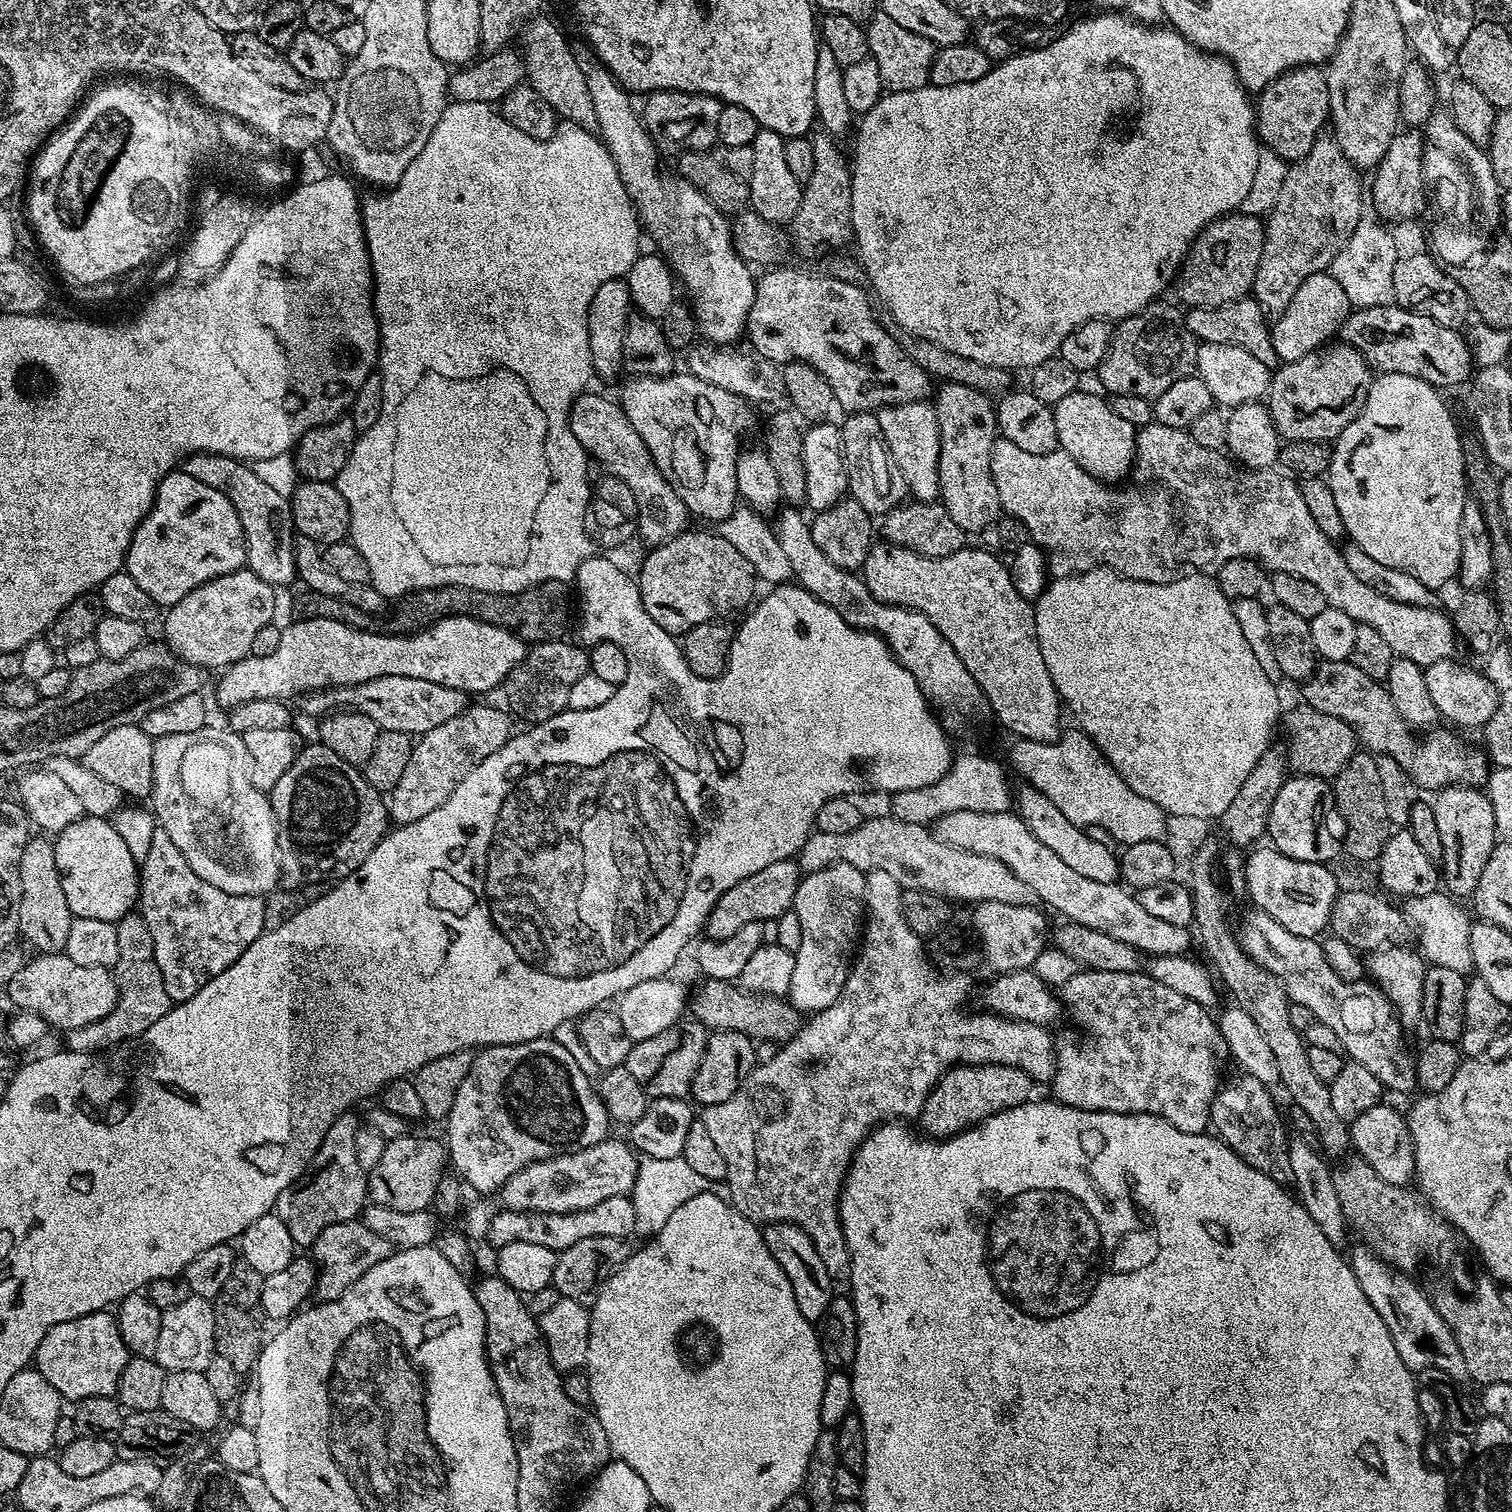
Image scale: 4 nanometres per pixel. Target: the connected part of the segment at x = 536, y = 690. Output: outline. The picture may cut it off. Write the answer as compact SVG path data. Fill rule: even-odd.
M564 638L543 640L540 644L531 645L525 651L522 663L516 664L504 680L502 693L508 699L507 707L517 717L520 715L528 720L524 722L529 725L541 724L565 711L574 682L589 672L587 651L579 643L567 644L566 641Z

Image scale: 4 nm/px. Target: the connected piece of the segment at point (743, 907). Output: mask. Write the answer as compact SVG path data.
M790 859L774 862L774 866L766 866L766 870L758 870L758 874L750 874L750 878L738 882L738 886L730 886L730 890L726 890L726 894L722 894L710 910L706 925L707 939L725 940L730 938L730 934L742 930L742 926L750 926L750 922L778 920L783 912L791 909L801 879L802 873L797 861Z

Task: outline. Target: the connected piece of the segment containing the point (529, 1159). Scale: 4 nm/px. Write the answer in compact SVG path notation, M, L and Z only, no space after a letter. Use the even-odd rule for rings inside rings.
M540 1036L530 1042L518 1042L517 1044L489 1044L486 1048L481 1048L473 1055L470 1074L466 1074L466 1079L462 1081L462 1086L458 1086L458 1094L454 1098L454 1106L450 1106L450 1114L446 1121L448 1127L448 1140L446 1139L446 1156L456 1169L455 1175L460 1180L470 1182L482 1194L488 1191L498 1190L507 1180L518 1170L522 1170L528 1164L533 1164L539 1160L549 1160L552 1156L561 1156L567 1152L577 1152L579 1148L589 1148L598 1142L602 1142L609 1135L608 1126L610 1119L606 1106L600 1100L600 1095L594 1087L593 1081L588 1081L588 1076L584 1073L582 1065L576 1061L576 1056L564 1044L559 1044L556 1038Z

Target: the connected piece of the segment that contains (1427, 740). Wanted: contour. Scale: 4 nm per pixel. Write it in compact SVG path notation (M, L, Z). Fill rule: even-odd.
M1326 660L1317 663L1315 672L1303 681L1302 688L1304 688L1303 703L1307 707L1330 714L1334 718L1342 718L1342 722L1346 722L1352 727L1357 741L1367 751L1373 754L1393 756L1398 762L1398 766L1407 770L1413 785L1417 789L1432 788L1431 790L1439 790L1454 784L1480 786L1489 777L1490 761L1485 755L1483 747L1471 748L1470 745L1463 744L1454 733L1436 732L1437 730L1429 731L1427 734L1421 735L1424 736L1421 740L1416 740L1417 733L1404 721L1402 714L1398 714L1387 687L1381 681L1370 678L1370 674L1362 674L1362 670L1358 670L1358 666L1354 666L1351 660L1343 660L1342 662Z

